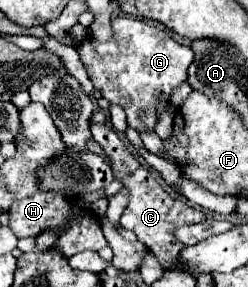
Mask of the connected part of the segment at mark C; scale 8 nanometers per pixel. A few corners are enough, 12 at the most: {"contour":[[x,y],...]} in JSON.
{"contour":[[91,124],[113,174],[131,190],[121,226],[163,268],[185,248],[177,226],[205,214],[169,196],[105,124]]}

